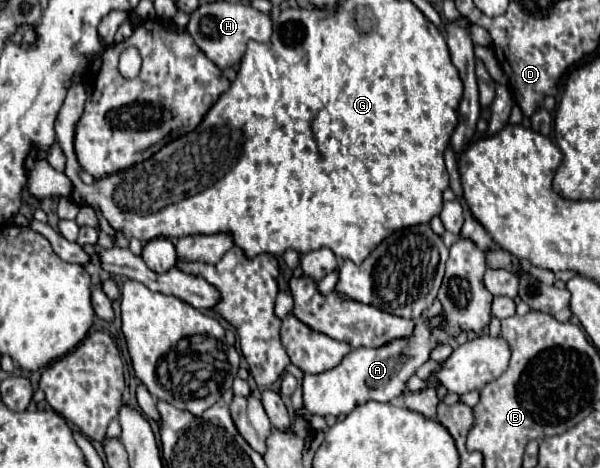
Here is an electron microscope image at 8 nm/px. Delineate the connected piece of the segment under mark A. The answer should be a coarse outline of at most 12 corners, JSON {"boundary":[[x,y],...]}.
{"boundary":[[443,314],[335,368],[305,374],[311,414],[389,402],[429,360]]}

